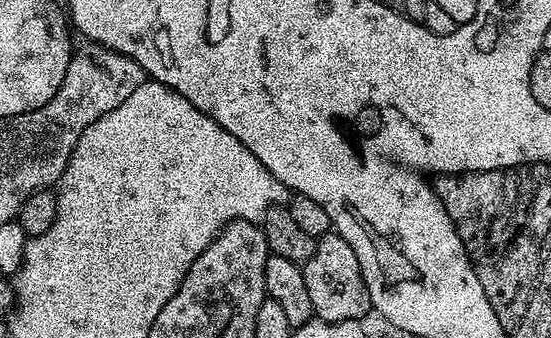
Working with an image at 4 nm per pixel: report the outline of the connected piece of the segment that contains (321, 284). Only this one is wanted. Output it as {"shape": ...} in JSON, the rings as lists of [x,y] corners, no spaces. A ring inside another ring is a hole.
{"shape":[[[333,232],[323,234],[314,244],[312,256],[302,266],[304,272],[304,285],[308,287],[308,296],[312,300],[312,308],[315,315],[326,322],[339,322],[340,320],[352,320],[353,322],[365,319],[365,314],[371,313],[368,288],[364,284],[364,276],[360,268],[360,260],[356,260],[356,252],[352,252],[352,244]]]}

